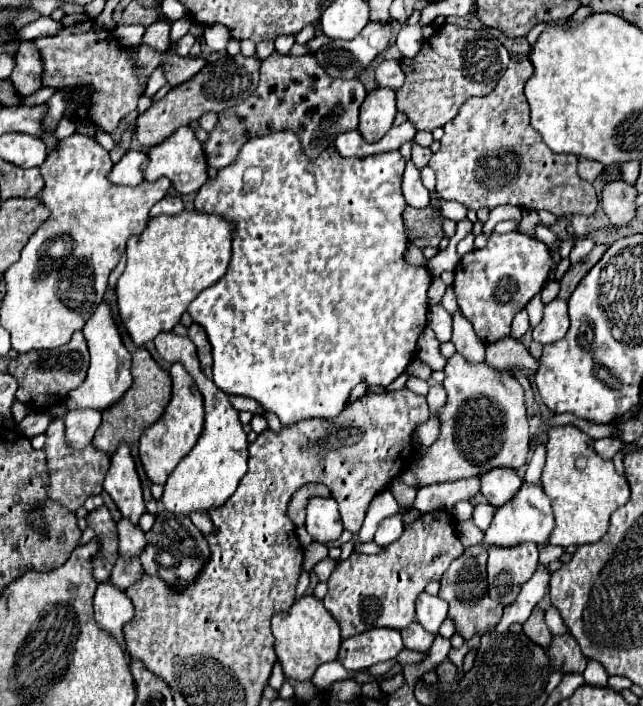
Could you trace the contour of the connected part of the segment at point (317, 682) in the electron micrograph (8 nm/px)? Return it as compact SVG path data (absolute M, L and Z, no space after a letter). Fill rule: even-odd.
M339 661L324 663L318 667L311 681L319 690L328 690L334 682L354 679L359 672L346 670Z

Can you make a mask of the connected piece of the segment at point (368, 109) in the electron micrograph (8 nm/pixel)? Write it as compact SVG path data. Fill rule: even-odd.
M376 89L368 93L360 107L358 131L368 143L380 141L392 127L396 115L396 95L390 89Z

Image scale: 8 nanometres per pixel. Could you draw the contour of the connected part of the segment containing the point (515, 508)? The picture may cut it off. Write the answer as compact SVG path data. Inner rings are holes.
M522 485L518 495L508 501L506 505L496 509L496 515L490 523L490 527L484 531L484 547L516 547L524 543L544 543L550 539L550 533L554 529L554 515L548 497L544 495L540 485Z

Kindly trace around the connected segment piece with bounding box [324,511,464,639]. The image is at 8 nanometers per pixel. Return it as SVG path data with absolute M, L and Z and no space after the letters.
M430 511L414 525L404 527L402 537L388 545L380 555L350 555L330 575L328 593L324 597L326 609L340 623L342 639L374 627L408 627L416 617L416 597L430 581L440 581L442 573L462 555L462 551L464 547L454 533L450 515L444 511Z

